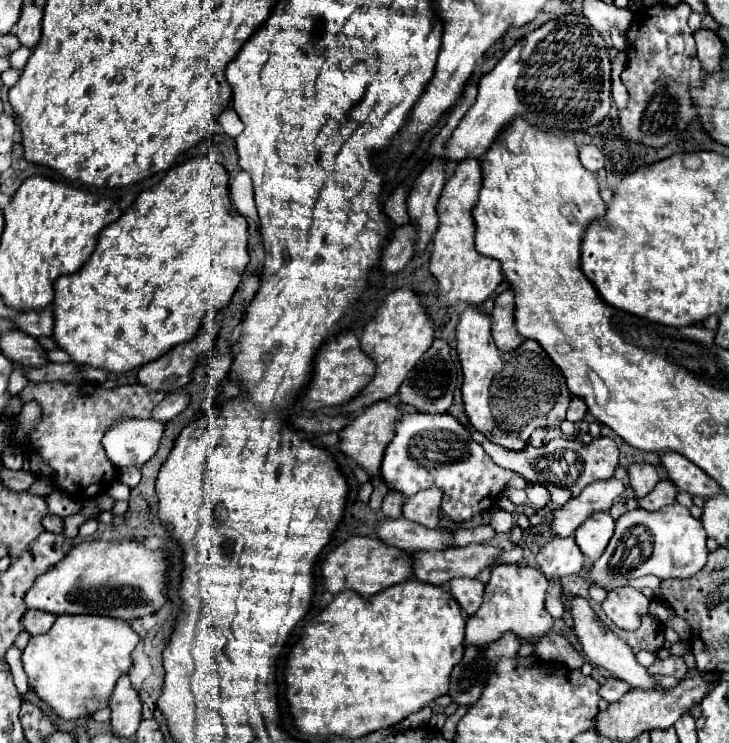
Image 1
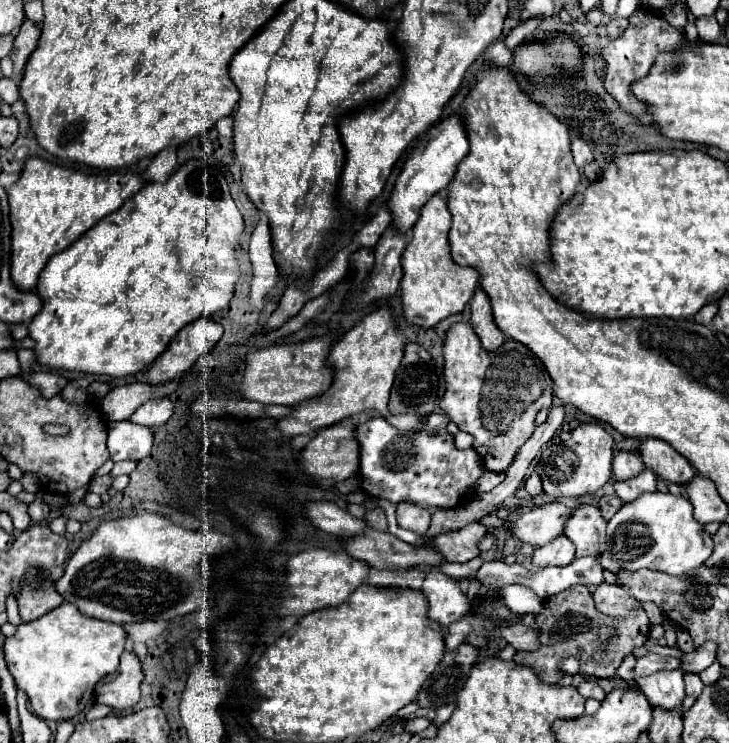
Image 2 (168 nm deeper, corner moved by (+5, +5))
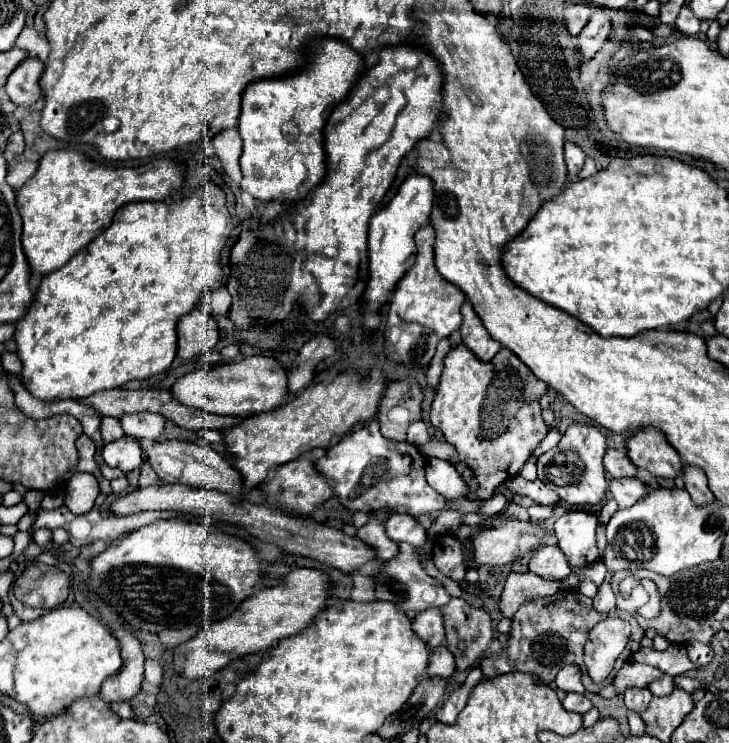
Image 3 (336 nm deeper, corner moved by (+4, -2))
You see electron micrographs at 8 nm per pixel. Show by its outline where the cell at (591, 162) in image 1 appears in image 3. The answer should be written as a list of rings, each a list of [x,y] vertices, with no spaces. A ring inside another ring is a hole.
[[[565,142],[565,164],[567,164],[567,172],[571,176],[579,174],[579,170],[583,168],[583,162],[585,162],[585,152],[573,144],[573,142]]]

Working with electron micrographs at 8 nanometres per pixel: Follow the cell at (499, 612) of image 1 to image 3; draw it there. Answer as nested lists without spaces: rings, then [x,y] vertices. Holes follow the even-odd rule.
[[[439,646],[433,650],[431,658],[429,658],[429,666],[427,666],[427,672],[423,676],[427,678],[433,678],[433,676],[439,676],[439,678],[451,678],[455,672],[455,662],[453,662],[453,654]]]

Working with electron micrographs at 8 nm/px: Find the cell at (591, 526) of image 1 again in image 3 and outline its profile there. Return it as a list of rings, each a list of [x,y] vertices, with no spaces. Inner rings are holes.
[[[569,512],[557,518],[555,536],[557,546],[563,550],[571,566],[587,566],[599,558],[595,546],[595,528],[597,516],[589,512]]]

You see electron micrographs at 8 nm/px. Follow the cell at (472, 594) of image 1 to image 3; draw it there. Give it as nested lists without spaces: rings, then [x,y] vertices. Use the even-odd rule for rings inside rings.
[[[429,608],[427,612],[421,612],[413,618],[413,632],[429,646],[437,648],[441,642],[445,642],[445,628],[443,628],[443,616],[439,608]]]

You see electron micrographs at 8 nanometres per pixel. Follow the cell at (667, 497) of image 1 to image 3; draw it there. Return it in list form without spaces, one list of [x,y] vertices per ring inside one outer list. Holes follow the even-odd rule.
[[[619,478],[619,480],[611,480],[609,490],[611,490],[615,502],[619,504],[619,508],[633,506],[639,498],[643,498],[649,492],[647,486],[639,478]]]

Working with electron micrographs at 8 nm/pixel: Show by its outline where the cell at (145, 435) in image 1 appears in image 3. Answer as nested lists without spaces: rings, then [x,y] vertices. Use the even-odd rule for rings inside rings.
[[[121,438],[121,440],[105,444],[103,460],[111,468],[119,468],[123,472],[131,472],[143,462],[143,452],[141,452],[141,446],[139,446],[137,440]]]

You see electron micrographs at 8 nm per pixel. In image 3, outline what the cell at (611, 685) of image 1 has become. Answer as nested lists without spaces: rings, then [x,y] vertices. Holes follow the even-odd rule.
[[[573,692],[565,694],[563,700],[561,700],[561,704],[563,704],[563,708],[567,712],[577,712],[577,714],[585,714],[589,708],[593,708],[593,704],[591,704],[591,700],[587,696],[573,694]]]

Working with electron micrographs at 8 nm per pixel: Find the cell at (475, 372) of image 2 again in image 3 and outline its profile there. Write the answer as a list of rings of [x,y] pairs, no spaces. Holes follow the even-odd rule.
[[[461,344],[449,350],[445,356],[445,370],[437,386],[437,394],[431,408],[431,424],[441,430],[445,442],[453,444],[457,456],[451,458],[455,470],[461,474],[465,486],[469,488],[469,500],[487,500],[495,494],[495,488],[505,480],[517,476],[531,452],[539,446],[547,434],[547,426],[541,418],[539,398],[547,392],[547,384],[533,376],[533,372],[507,348],[503,348],[491,362],[481,362],[475,354],[467,352]]]

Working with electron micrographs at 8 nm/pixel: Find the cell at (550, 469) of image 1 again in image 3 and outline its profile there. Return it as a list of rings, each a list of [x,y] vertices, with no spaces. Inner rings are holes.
[[[571,424],[565,434],[561,436],[561,442],[537,458],[537,474],[539,480],[555,490],[563,502],[567,504],[579,504],[579,506],[593,506],[601,504],[607,492],[607,478],[603,468],[603,456],[605,456],[605,436],[591,424]]]

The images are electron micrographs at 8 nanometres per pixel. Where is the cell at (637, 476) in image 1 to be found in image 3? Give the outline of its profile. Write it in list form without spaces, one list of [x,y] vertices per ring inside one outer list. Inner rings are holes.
[[[607,450],[605,452],[605,458],[603,458],[603,464],[605,464],[605,470],[611,478],[623,478],[623,476],[637,476],[637,468],[631,466],[631,460],[627,458],[625,452],[621,450]]]

